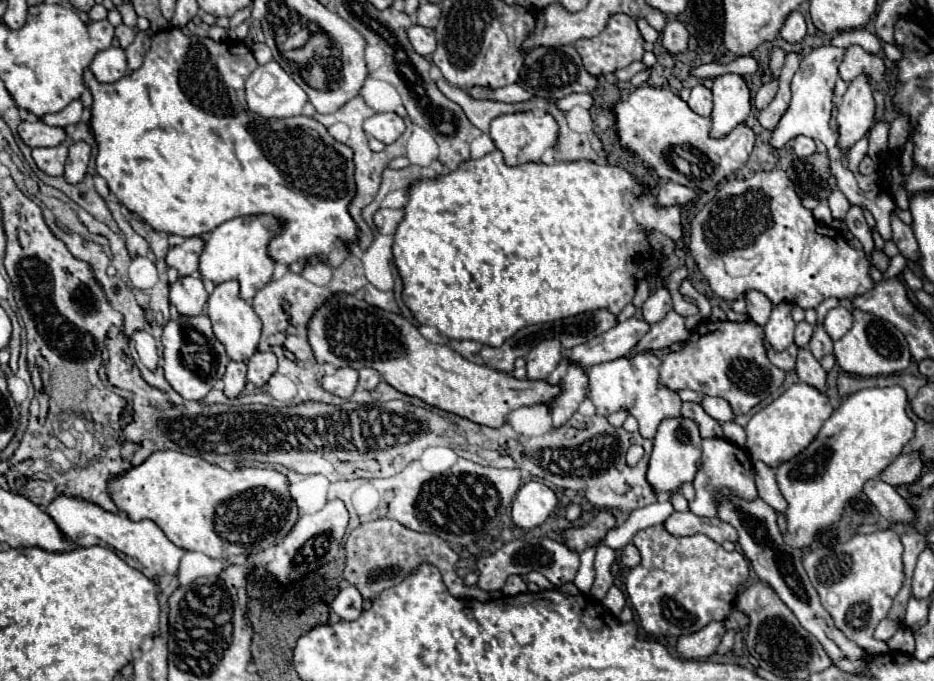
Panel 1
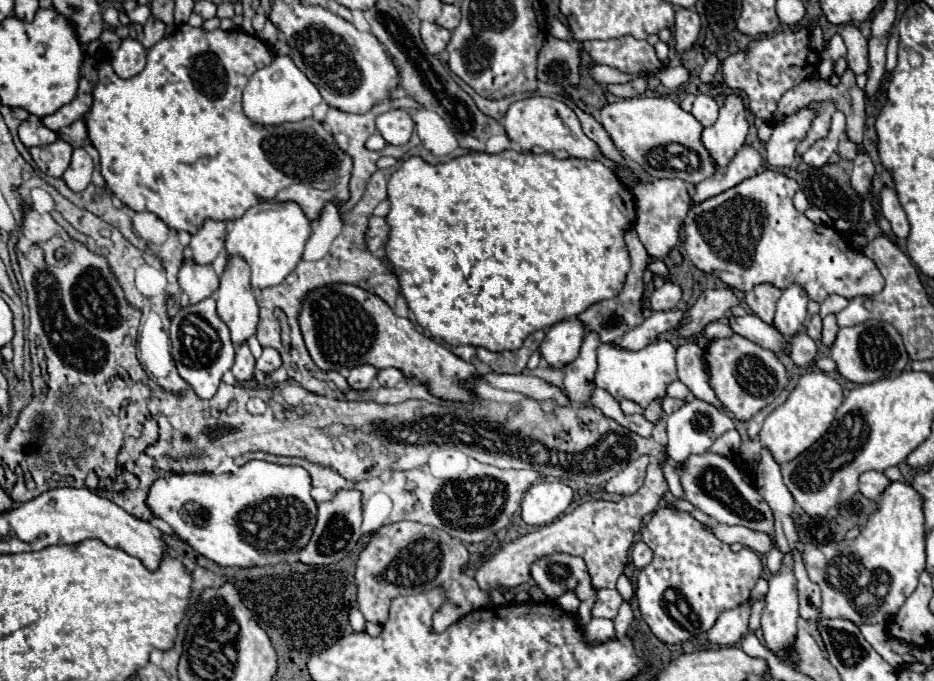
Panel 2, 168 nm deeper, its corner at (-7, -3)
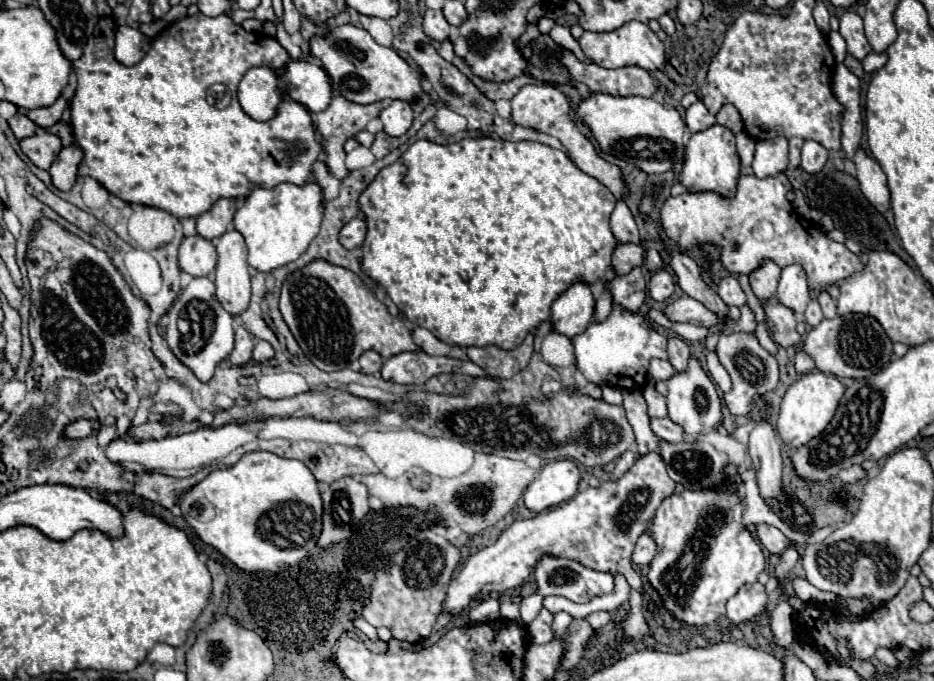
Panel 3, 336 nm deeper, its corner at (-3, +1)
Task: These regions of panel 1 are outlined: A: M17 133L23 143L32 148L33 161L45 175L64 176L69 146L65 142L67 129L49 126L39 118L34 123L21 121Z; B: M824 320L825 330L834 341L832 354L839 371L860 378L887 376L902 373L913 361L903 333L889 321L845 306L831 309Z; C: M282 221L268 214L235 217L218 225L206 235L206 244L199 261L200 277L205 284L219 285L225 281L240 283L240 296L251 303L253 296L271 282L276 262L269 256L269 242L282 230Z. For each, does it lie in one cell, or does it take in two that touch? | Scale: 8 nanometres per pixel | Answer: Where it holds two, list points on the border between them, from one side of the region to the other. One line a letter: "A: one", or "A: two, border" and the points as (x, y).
A: two, border (64, 142), (54, 146), (32, 148)
B: two, border (852, 309), (851, 326), (834, 341)
C: one

